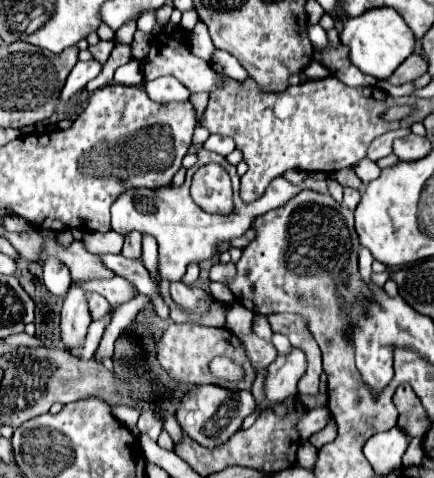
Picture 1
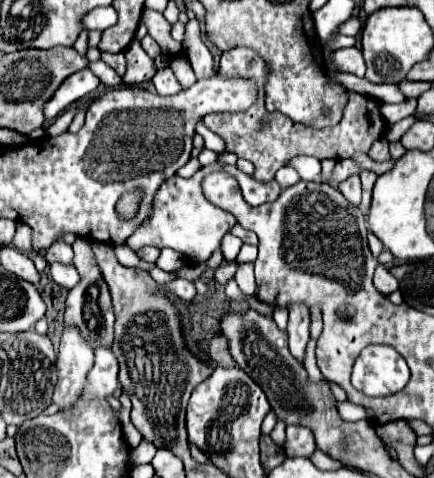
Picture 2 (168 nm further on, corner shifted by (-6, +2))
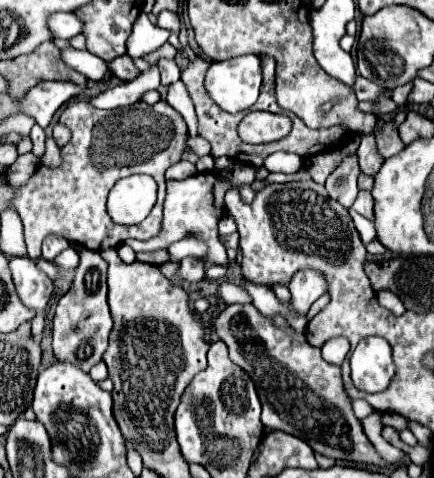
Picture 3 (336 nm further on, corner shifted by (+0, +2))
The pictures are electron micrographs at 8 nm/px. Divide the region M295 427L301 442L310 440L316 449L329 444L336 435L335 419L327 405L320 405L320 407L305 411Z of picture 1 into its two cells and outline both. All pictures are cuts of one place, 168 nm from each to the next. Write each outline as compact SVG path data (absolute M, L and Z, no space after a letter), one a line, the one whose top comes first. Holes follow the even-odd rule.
M320 405L320 407L305 411L295 426L301 442L309 441L315 432L324 429L329 415L331 413L327 405Z
M329 415L326 426L324 426L324 429L315 432L311 437L310 441L311 444L313 444L316 447L316 449L320 449L322 448L322 446L325 446L325 444L329 444L333 439L335 439L335 435L335 419L332 415Z

